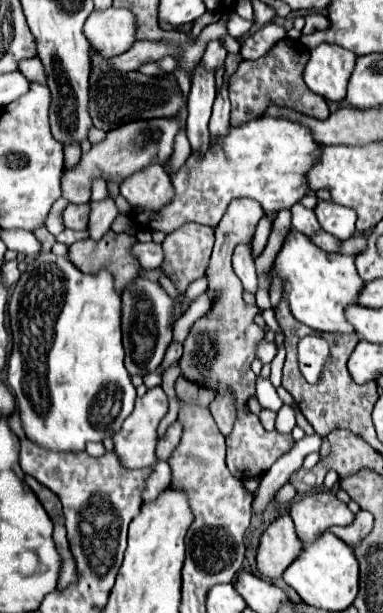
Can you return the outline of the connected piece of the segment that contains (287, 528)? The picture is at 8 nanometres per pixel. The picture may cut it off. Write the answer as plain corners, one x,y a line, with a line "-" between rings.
282,512
260,538
260,548
256,554
258,570
268,580
280,578
284,570
300,556
300,552
302,542
296,536
294,522
288,512

